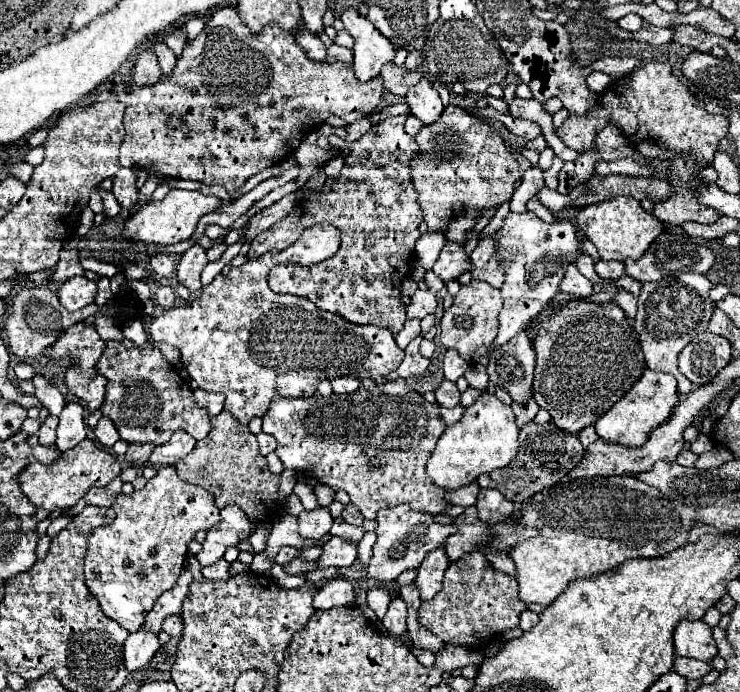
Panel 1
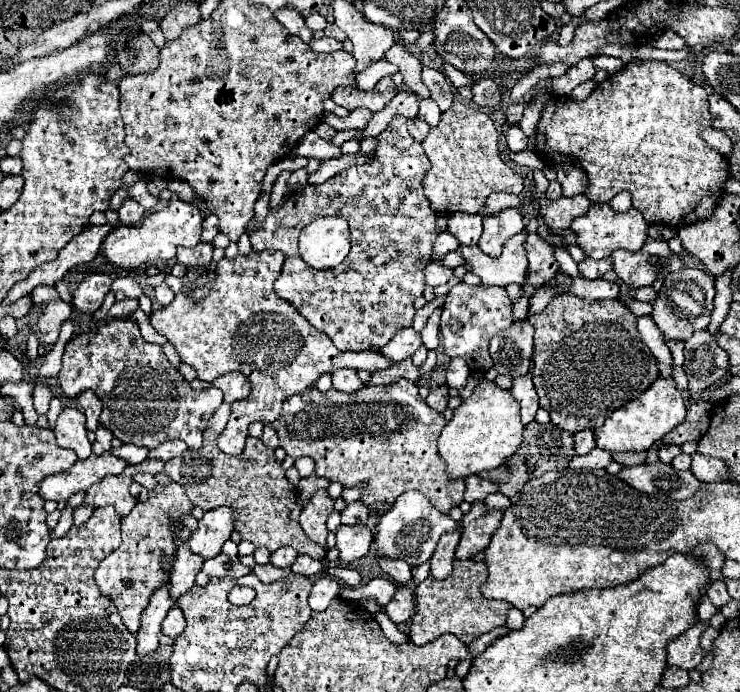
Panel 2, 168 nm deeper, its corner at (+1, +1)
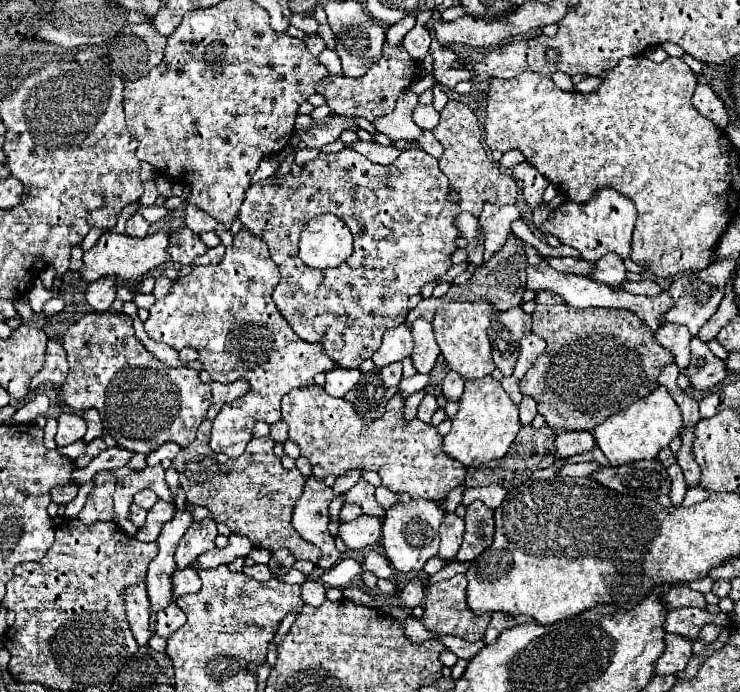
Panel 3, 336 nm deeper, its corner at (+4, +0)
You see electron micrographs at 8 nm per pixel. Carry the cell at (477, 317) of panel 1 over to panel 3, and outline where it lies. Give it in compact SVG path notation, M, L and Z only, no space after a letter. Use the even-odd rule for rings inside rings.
M450 301L444 307L440 307L434 315L432 327L436 341L440 345L440 351L450 365L450 369L458 371L464 379L480 379L492 373L494 361L492 361L492 347L486 335L486 329L492 323L492 317L496 317L500 311L490 305L490 301L470 303L470 301Z

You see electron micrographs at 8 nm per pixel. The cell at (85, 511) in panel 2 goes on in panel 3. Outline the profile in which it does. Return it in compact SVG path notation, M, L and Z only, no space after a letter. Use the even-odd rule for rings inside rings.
M100 471L94 477L96 489L92 489L92 493L88 495L88 501L78 515L78 521L82 521L84 525L92 525L96 521L110 521L114 517L114 507L112 507L114 483L118 483L118 479L112 477L108 471Z

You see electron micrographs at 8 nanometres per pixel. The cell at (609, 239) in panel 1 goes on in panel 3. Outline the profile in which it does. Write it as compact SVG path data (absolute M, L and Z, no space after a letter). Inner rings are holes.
M602 189L598 191L588 203L574 203L566 201L554 211L554 217L544 225L548 233L554 233L564 245L570 245L580 251L582 259L586 261L598 261L604 253L616 253L622 259L630 257L630 245L632 245L632 231L636 221L636 209L634 203L616 193L614 189Z

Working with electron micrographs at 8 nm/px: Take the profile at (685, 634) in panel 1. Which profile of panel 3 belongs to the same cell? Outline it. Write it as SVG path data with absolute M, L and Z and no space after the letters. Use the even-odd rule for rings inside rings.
M666 635L664 637L666 649L664 655L656 661L656 675L670 675L670 673L678 673L684 671L686 663L692 657L692 639L688 637L678 637L678 635Z

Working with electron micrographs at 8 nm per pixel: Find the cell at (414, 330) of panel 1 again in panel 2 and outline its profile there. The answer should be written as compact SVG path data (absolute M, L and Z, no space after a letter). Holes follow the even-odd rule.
M401 328L401 330L393 336L393 340L389 340L389 342L381 348L381 354L383 354L389 362L397 364L397 362L403 362L403 360L411 358L411 356L419 350L419 346L421 346L421 336L419 336L413 328Z

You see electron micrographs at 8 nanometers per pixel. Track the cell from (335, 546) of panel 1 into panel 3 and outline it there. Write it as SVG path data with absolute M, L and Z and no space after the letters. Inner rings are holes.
M360 515L356 521L340 523L340 527L338 527L338 537L352 551L360 551L360 549L366 549L366 547L378 543L380 533L382 533L380 519L370 517L370 515Z

